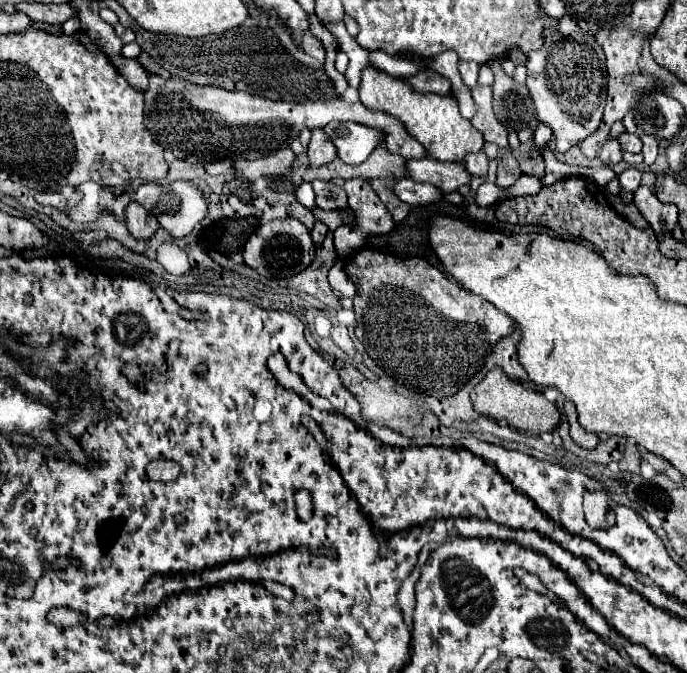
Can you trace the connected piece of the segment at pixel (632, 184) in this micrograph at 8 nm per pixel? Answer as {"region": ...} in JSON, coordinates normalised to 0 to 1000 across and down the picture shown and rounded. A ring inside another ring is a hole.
{"region":[[[916,248],[901,260],[901,269],[910,284],[927,284],[927,278],[933,275],[933,254],[927,248]]]}

